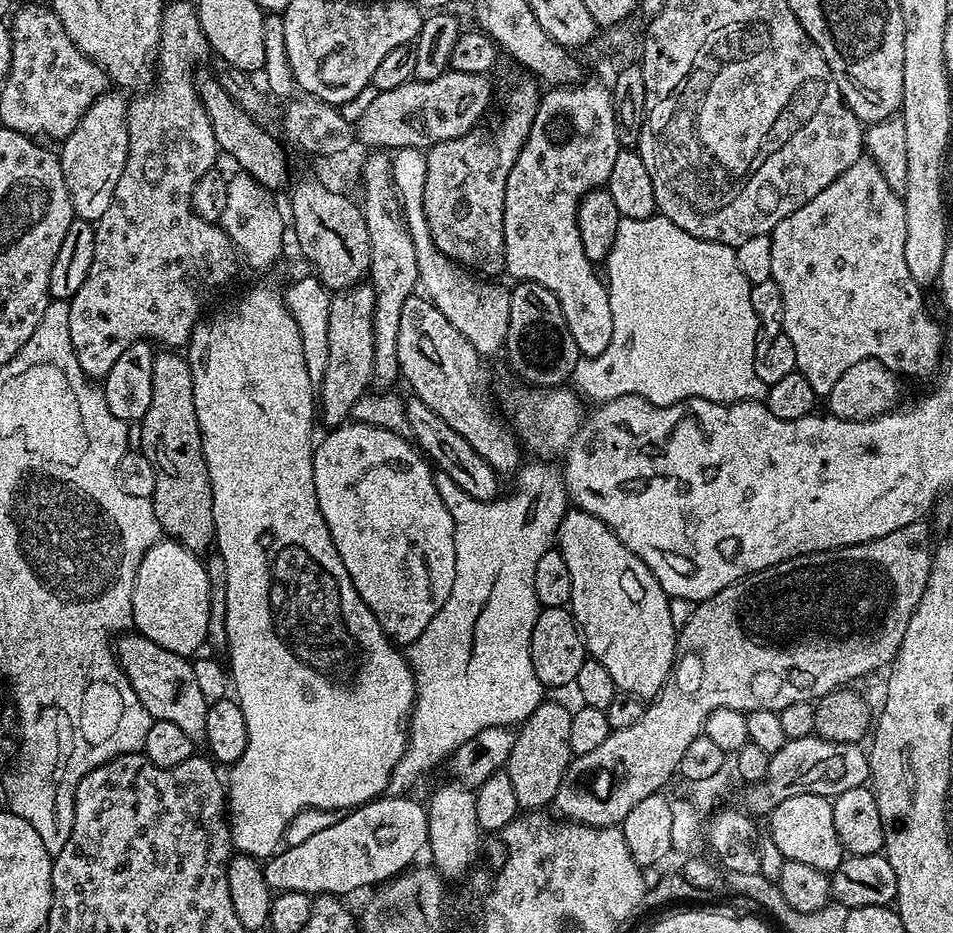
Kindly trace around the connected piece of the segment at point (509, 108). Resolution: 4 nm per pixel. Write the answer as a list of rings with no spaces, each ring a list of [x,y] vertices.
[[[528,80],[509,90],[504,117],[492,133],[473,130],[427,149],[424,213],[430,234],[442,254],[484,278],[504,272],[506,178],[530,134],[542,95]]]

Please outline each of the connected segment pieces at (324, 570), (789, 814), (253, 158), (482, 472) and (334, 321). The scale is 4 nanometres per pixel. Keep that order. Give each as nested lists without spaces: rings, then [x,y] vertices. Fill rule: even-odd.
[[[252,288],[245,294],[244,300],[237,302],[233,308],[228,308],[224,316],[216,316],[213,320],[201,319],[192,330],[192,337],[186,345],[186,359],[192,371],[192,381],[194,382],[194,410],[198,414],[198,426],[200,427],[200,437],[202,438],[202,450],[206,458],[206,470],[210,474],[210,486],[212,487],[212,497],[214,498],[214,530],[216,538],[214,548],[218,555],[226,562],[226,636],[228,647],[226,649],[226,667],[230,673],[230,688],[234,693],[234,699],[242,706],[242,714],[246,717],[246,754],[238,758],[236,764],[231,765],[229,776],[226,776],[226,819],[228,827],[232,833],[232,846],[237,853],[254,856],[257,858],[267,858],[281,847],[280,839],[284,836],[284,831],[288,828],[288,823],[295,818],[299,812],[304,812],[307,808],[340,808],[339,810],[351,810],[359,808],[360,805],[368,803],[385,795],[387,786],[394,780],[396,763],[402,758],[404,747],[408,745],[408,722],[412,719],[412,707],[416,701],[416,679],[412,673],[412,668],[408,664],[405,653],[397,645],[388,639],[388,635],[378,626],[378,618],[370,614],[370,606],[362,602],[358,590],[354,590],[354,582],[350,574],[346,574],[346,566],[342,566],[342,558],[334,546],[334,538],[330,538],[330,530],[326,526],[326,518],[322,518],[322,510],[318,506],[318,494],[314,490],[314,466],[312,465],[312,454],[314,451],[314,439],[312,440],[312,416],[314,420],[314,382],[309,378],[306,370],[305,358],[302,354],[301,335],[298,334],[298,322],[290,314],[290,310],[284,305],[283,295],[272,288]]]
[[[794,794],[778,806],[767,817],[767,835],[772,837],[774,846],[782,850],[785,860],[802,862],[831,874],[844,861],[845,851],[842,842],[838,842],[838,830],[834,830],[834,810],[832,800],[818,794]]]
[[[201,66],[196,69],[194,73],[194,79],[196,82],[196,93],[200,96],[200,101],[204,104],[206,110],[206,118],[210,118],[210,126],[214,130],[214,138],[216,139],[217,149],[221,153],[224,152],[237,164],[241,173],[250,175],[255,178],[257,184],[262,188],[269,190],[275,190],[280,188],[284,183],[287,185],[288,180],[288,156],[284,153],[284,148],[266,132],[260,125],[256,124],[257,120],[251,113],[248,113],[238,107],[235,102],[230,98],[230,94],[221,86],[217,73],[214,71],[207,72],[207,67]]]
[[[409,399],[406,403],[406,418],[408,436],[414,441],[415,447],[439,471],[450,474],[454,486],[461,488],[465,496],[475,500],[494,500],[501,495],[500,484],[496,481],[499,480],[498,474],[488,465],[486,458],[482,458],[482,454],[478,454],[478,450],[474,450],[474,446],[470,446],[462,434],[458,434],[458,430],[450,430],[448,423],[442,422],[442,418],[438,418],[438,414],[434,414],[426,402]]]
[[[361,282],[332,296],[328,337],[330,346],[324,376],[318,382],[318,416],[328,423],[329,429],[334,429],[351,417],[353,406],[366,395],[373,383],[374,290],[371,283]]]

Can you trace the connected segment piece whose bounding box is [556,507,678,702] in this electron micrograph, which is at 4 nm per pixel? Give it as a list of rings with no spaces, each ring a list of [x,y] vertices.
[[[578,507],[565,512],[556,532],[556,544],[562,558],[566,558],[570,582],[574,582],[570,611],[576,617],[580,635],[584,637],[587,655],[606,666],[606,671],[610,673],[610,678],[614,678],[619,691],[634,694],[645,702],[653,700],[662,690],[676,662],[678,628],[672,617],[673,601],[662,590],[662,586],[658,586],[658,578],[650,574],[646,562],[626,550],[626,546],[610,530],[610,526],[594,518],[594,514]]]

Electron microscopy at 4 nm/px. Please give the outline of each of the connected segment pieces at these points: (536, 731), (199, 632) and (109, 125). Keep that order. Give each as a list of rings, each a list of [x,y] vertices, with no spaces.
[[[548,698],[519,725],[506,771],[510,774],[510,783],[514,786],[514,795],[518,797],[521,809],[547,809],[560,793],[560,787],[564,785],[564,776],[568,772],[568,764],[574,759],[570,750],[572,714],[571,707],[567,708],[566,705]]]
[[[162,538],[146,552],[135,576],[134,594],[131,598],[132,623],[137,633],[163,649],[171,650],[179,656],[191,657],[208,639],[210,596],[209,576],[205,563],[180,543]]]
[[[105,94],[99,96],[86,110],[82,122],[68,135],[58,148],[62,178],[66,178],[66,190],[70,194],[72,211],[79,219],[100,220],[102,214],[110,206],[114,198],[114,186],[118,186],[118,178],[122,178],[122,170],[126,166],[128,153],[128,117],[127,99]]]

